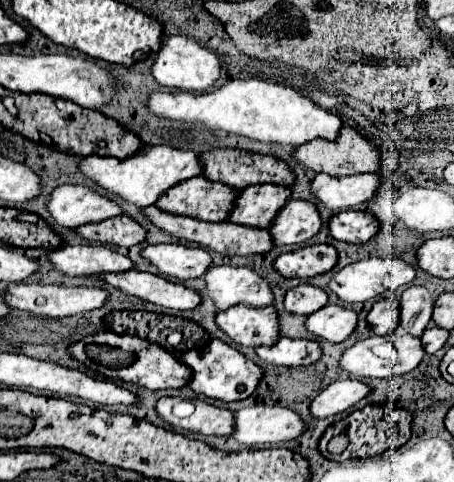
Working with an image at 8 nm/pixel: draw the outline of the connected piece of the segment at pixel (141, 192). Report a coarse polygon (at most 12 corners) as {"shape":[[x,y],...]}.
{"shape":[[145,145],[87,155],[79,171],[137,207],[201,175],[193,151]]}

